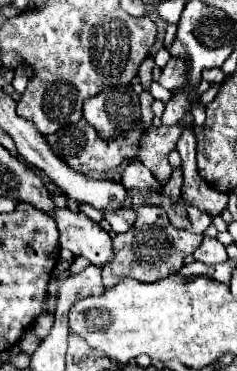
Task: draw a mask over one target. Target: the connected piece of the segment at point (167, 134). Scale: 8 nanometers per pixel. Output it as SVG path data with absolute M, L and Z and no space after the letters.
M180 125L152 127L142 137L138 151L140 163L146 165L160 183L166 183L168 177L171 177L172 169L166 167L166 161L172 149L176 147L178 137L180 137Z

